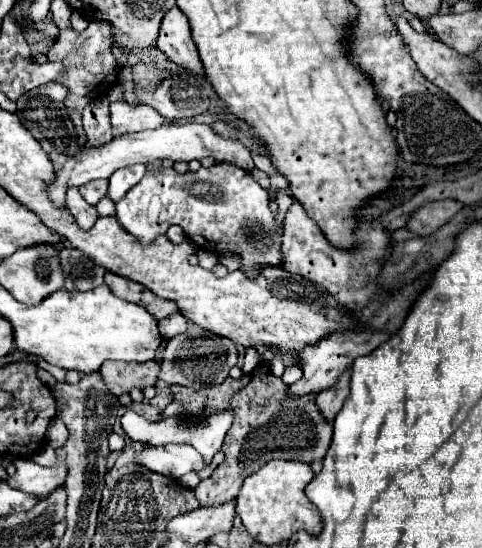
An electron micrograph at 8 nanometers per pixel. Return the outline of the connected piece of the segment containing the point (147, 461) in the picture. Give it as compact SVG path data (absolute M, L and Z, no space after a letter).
M180 443L180 445L172 445L172 447L148 447L144 449L144 453L140 453L138 457L140 463L144 463L144 467L154 469L156 473L162 473L166 477L182 477L190 471L200 473L202 469L210 467L204 457L188 443Z

